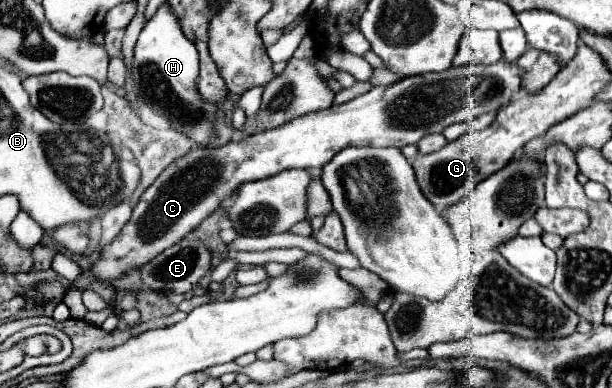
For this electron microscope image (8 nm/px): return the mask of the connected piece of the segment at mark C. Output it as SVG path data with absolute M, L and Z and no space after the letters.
M504 60L488 66L452 66L444 72L402 78L392 86L376 86L346 104L300 116L280 128L248 136L240 142L228 142L220 148L200 146L170 164L140 196L128 226L124 226L120 238L116 238L108 250L100 252L88 276L108 282L140 268L148 258L154 258L160 250L190 234L224 198L236 192L240 182L268 178L288 168L322 168L348 146L402 148L416 144L420 138L442 132L450 124L468 122L484 112L496 112L520 90L522 70Z

